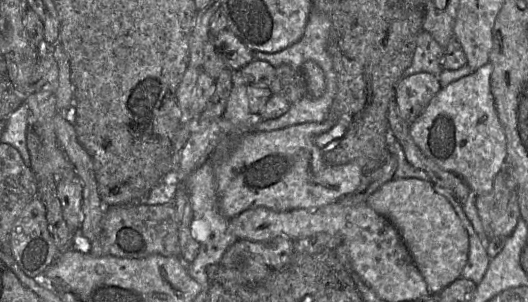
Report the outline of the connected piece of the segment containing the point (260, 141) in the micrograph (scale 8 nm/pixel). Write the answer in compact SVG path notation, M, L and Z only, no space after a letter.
M240 70L232 71L231 77L233 86L227 100L224 117L233 126L231 134L234 132L242 134L231 153L215 167L219 210L227 219L231 220L243 211L256 207L266 207L278 212L294 209L317 209L340 200L359 187L366 173L361 165L355 161L342 165L328 164L324 160L325 153L333 150L339 143L332 142L328 145L315 143L316 138L319 139L322 133L326 133L334 125L339 124L339 120L328 118L321 122L306 122L267 132L253 130L251 126L260 117L254 117L249 111L247 85Z

